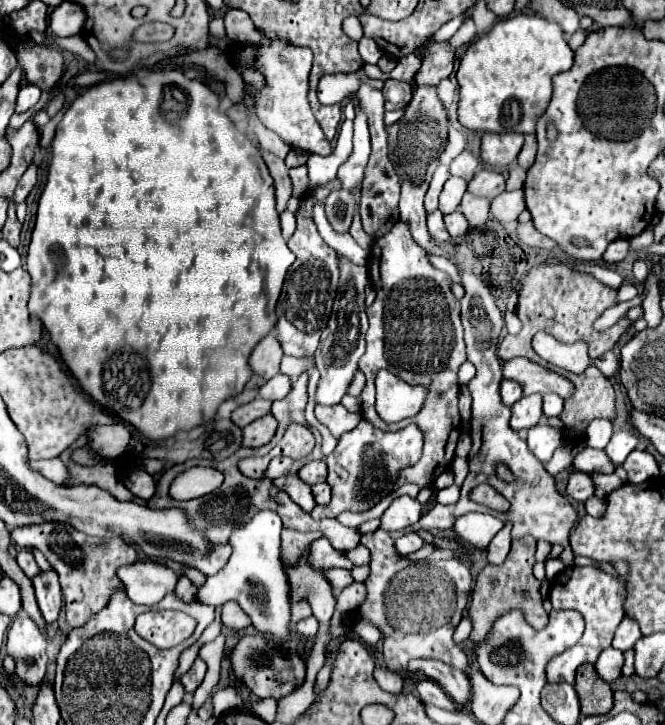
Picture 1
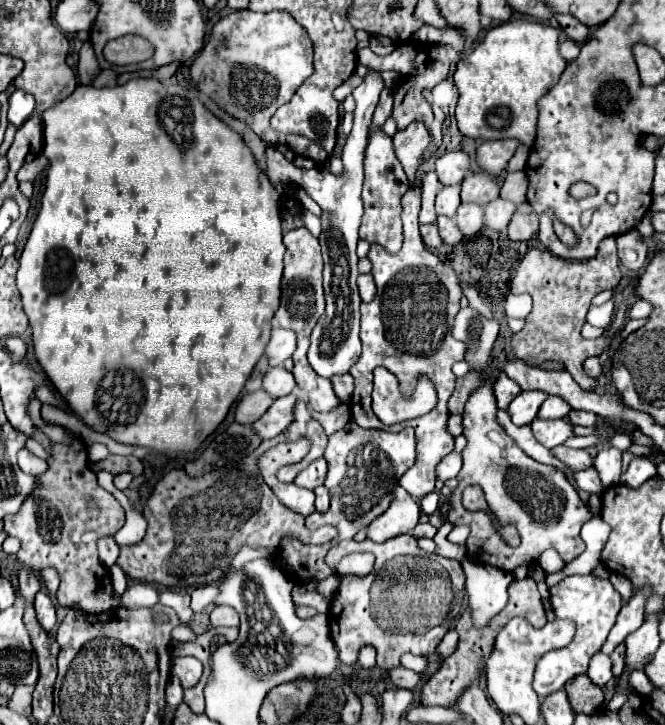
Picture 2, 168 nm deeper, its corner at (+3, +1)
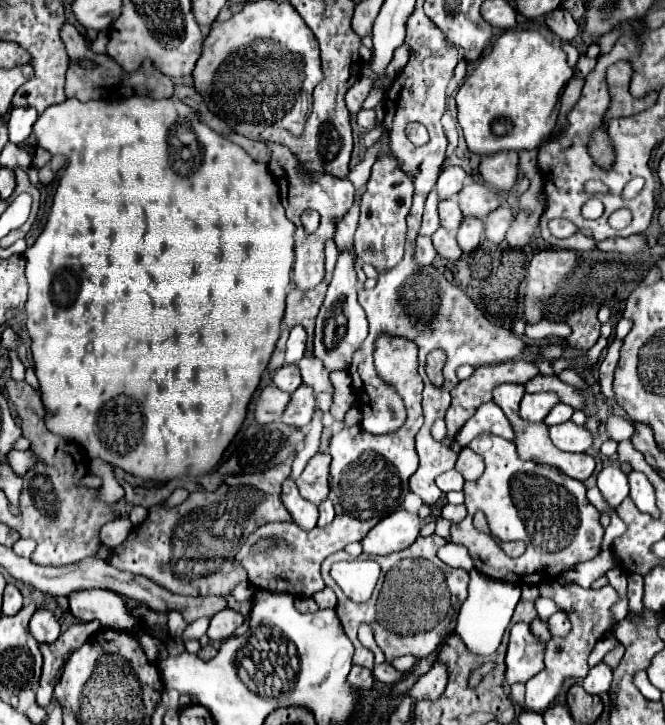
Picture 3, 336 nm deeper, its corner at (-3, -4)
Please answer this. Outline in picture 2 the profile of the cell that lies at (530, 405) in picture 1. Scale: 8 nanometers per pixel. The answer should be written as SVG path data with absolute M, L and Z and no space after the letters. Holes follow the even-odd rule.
M530 390L530 392L520 392L508 406L508 414L516 426L526 426L530 424L536 414L540 404L546 400L546 394L540 390Z

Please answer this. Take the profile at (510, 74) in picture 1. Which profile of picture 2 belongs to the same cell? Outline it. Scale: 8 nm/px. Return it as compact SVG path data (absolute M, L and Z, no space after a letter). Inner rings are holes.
M508 20L490 28L484 40L458 62L454 72L460 94L456 106L460 132L474 140L516 138L532 146L538 122L536 102L558 82L566 68L558 44L560 32L534 20Z

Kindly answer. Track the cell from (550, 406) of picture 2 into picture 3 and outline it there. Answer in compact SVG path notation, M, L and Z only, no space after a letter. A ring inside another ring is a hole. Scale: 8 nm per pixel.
M558 403L548 415L546 415L546 425L560 425L560 423L566 423L570 417L572 417L572 413L574 413L574 409L570 407L570 405L566 405L566 403Z

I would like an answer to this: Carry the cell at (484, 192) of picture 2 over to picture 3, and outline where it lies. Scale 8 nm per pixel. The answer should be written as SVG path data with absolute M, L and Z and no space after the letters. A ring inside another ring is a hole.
M472 183L472 185L466 185L458 193L458 205L460 205L464 217L484 219L490 211L494 211L500 205L500 199L490 187Z

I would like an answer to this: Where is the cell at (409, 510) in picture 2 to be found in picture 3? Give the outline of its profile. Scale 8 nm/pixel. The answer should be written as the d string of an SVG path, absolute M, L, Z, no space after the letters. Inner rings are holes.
M396 511L384 517L360 543L366 555L390 555L402 551L416 541L422 521L408 511Z

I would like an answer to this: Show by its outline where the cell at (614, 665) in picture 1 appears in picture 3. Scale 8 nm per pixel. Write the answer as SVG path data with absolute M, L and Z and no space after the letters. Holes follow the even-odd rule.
M606 663L594 665L588 675L582 679L582 687L590 693L590 695L602 695L610 689L612 683L612 669Z

